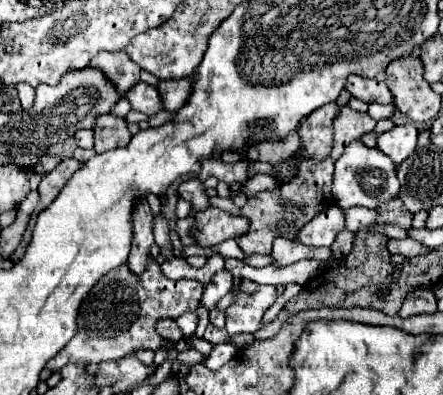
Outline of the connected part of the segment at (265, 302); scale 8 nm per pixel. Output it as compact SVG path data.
M244 280L242 292L236 302L224 312L226 314L226 330L230 334L250 332L254 334L260 326L264 312L276 302L276 288L262 286L252 280Z

